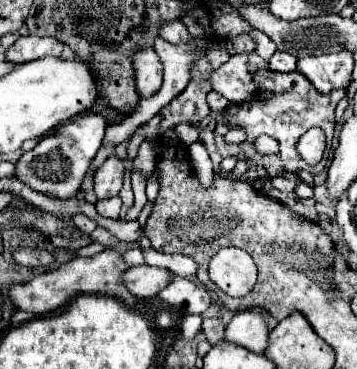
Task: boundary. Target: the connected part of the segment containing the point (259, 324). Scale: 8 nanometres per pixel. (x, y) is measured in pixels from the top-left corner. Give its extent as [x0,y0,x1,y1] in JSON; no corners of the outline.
[225,310,269,352]

